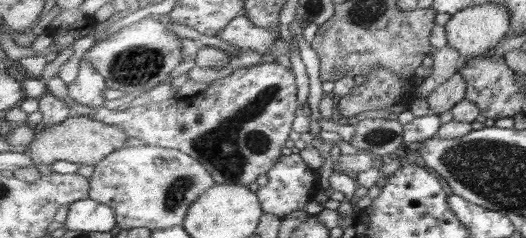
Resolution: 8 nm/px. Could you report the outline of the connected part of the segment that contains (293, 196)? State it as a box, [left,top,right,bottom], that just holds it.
[258,154,320,216]

